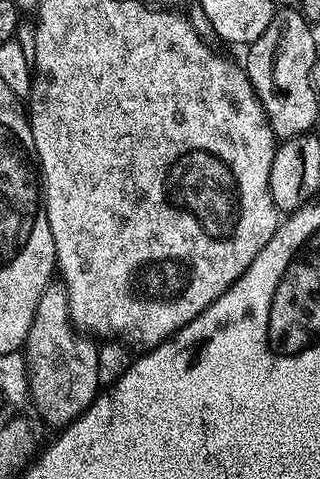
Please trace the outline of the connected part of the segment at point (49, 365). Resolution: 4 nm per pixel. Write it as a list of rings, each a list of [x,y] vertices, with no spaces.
[[[50,283],[42,291],[42,299],[38,299],[38,311],[34,311],[26,342],[30,401],[34,407],[36,404],[35,412],[45,426],[63,427],[76,421],[101,392],[98,345],[91,340],[95,341],[74,324],[68,289],[62,283]]]

